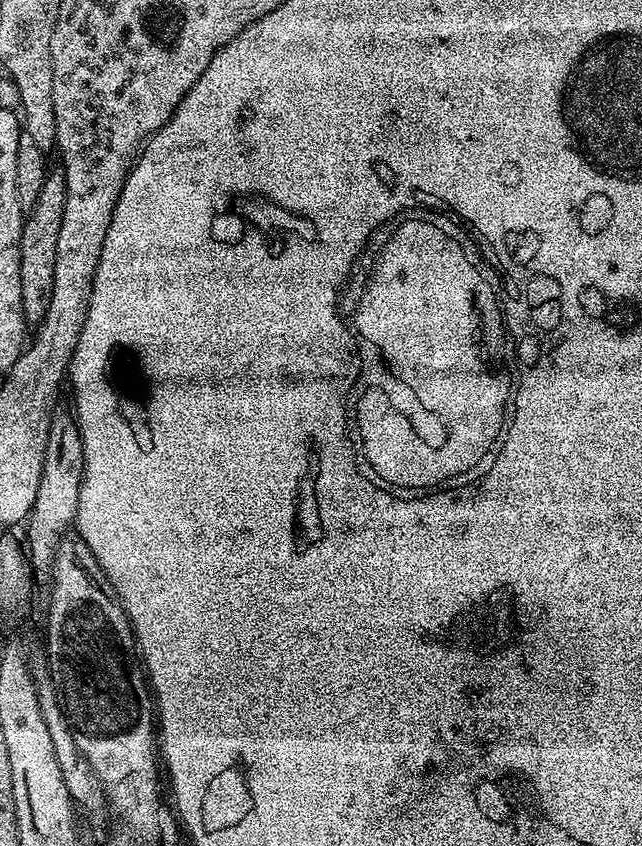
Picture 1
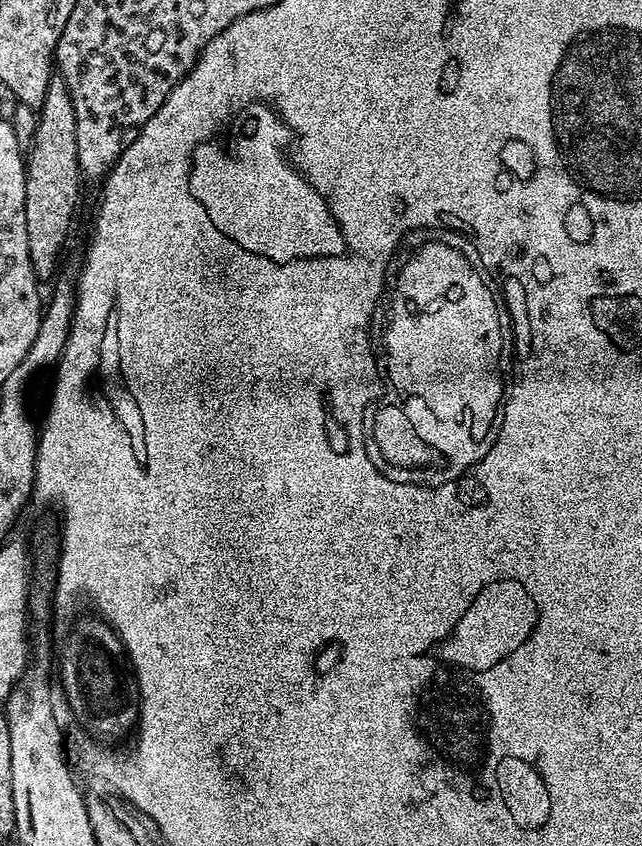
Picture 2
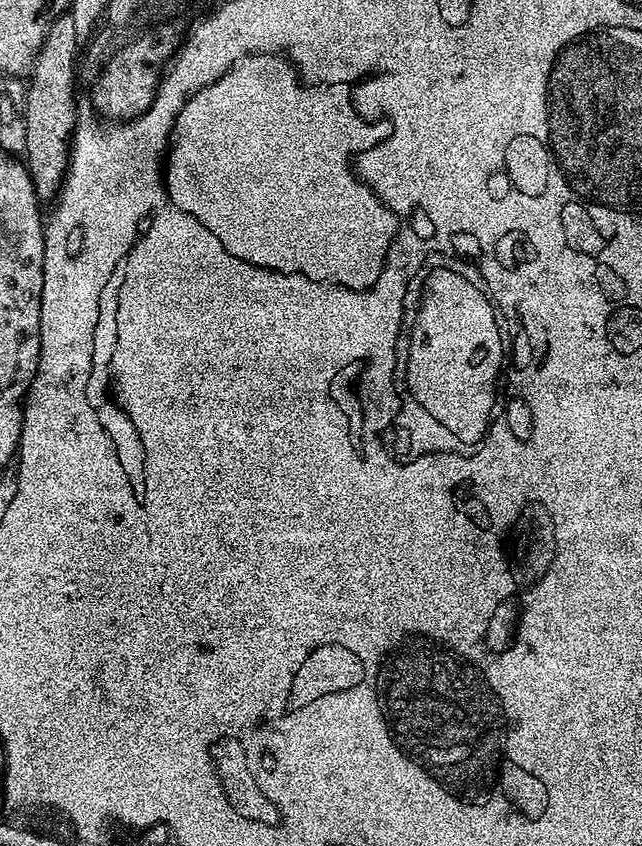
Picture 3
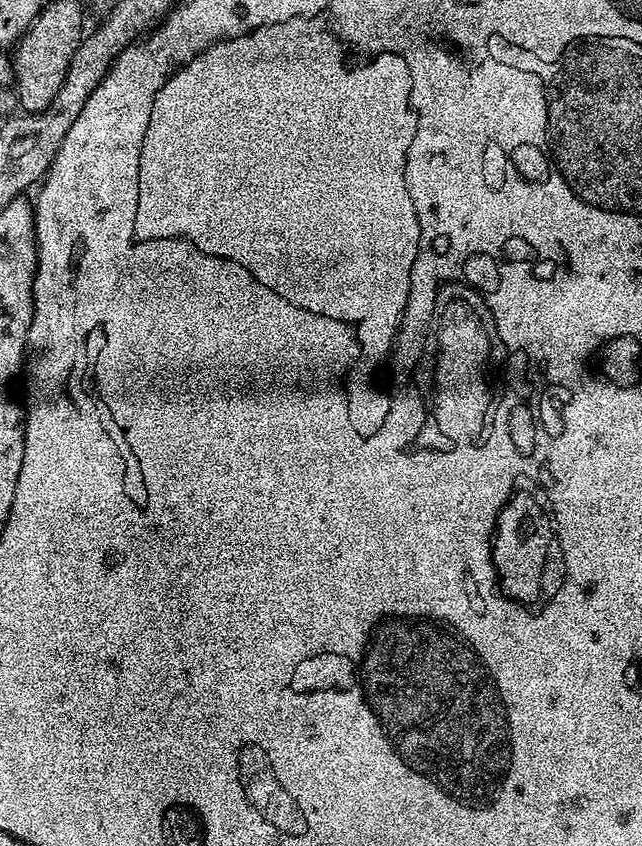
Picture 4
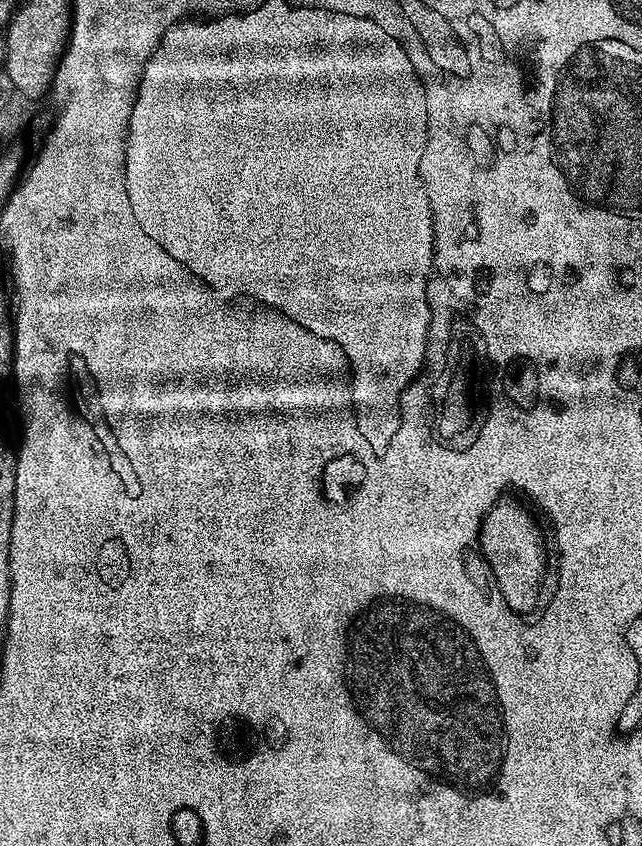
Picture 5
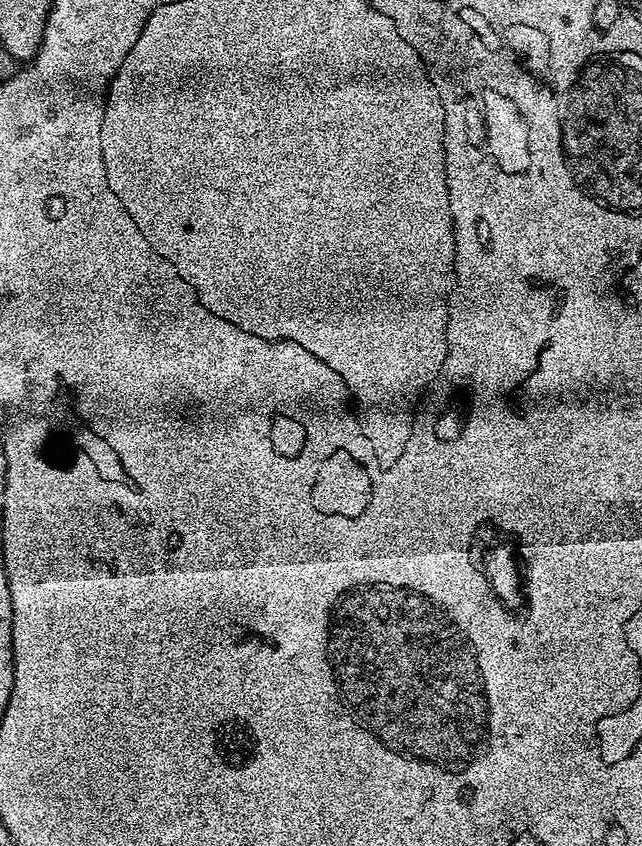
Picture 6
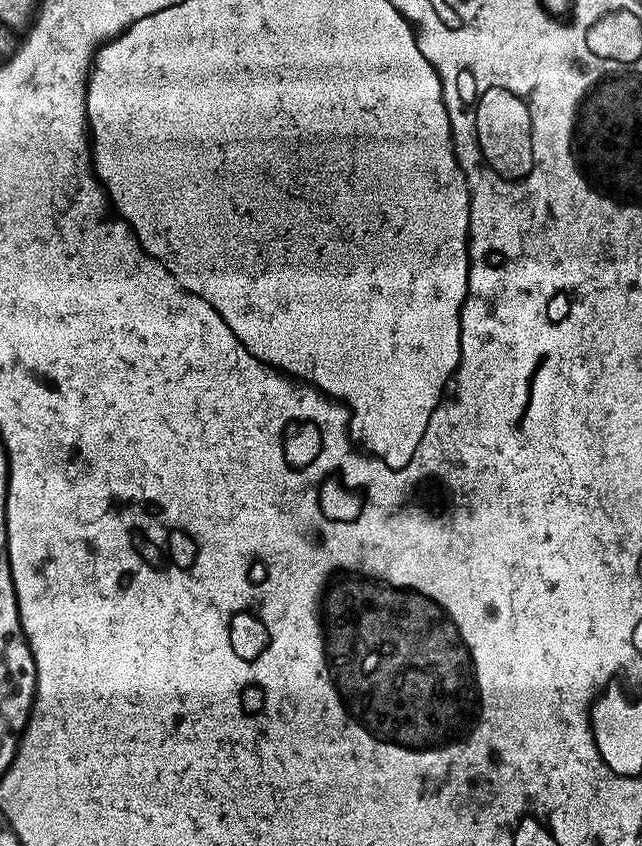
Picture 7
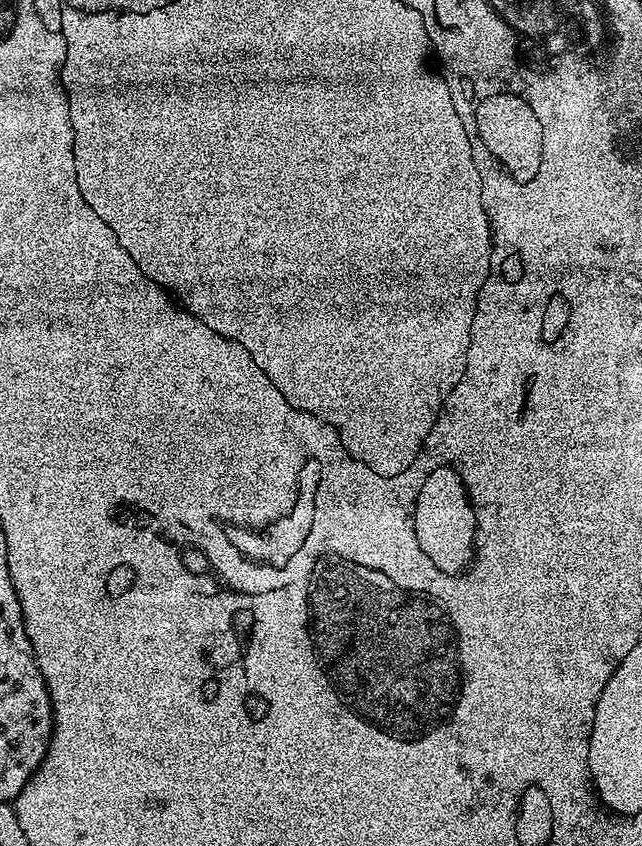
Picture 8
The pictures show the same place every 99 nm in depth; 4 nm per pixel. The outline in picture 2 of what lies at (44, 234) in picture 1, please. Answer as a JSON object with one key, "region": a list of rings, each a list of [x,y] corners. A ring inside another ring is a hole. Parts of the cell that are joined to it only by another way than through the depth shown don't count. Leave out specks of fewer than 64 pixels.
{"region":[[[53,78],[48,86],[48,93],[42,102],[42,106],[38,110],[37,130],[33,136],[32,144],[26,149],[26,163],[24,166],[24,177],[26,178],[26,238],[30,242],[30,258],[34,266],[34,274],[37,281],[44,282],[44,280],[51,281],[57,275],[56,263],[60,260],[60,251],[64,248],[64,243],[68,240],[68,231],[72,228],[72,219],[76,216],[76,207],[80,204],[80,183],[82,177],[80,175],[80,167],[78,166],[78,138],[76,137],[76,119],[74,118],[74,102],[70,102],[70,94],[66,90],[63,80]]]}

